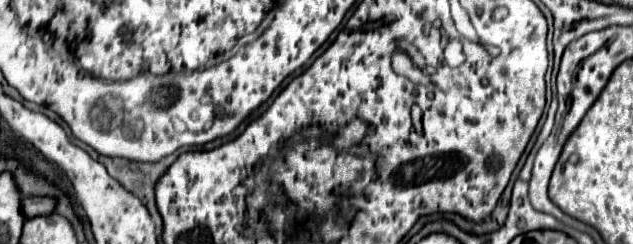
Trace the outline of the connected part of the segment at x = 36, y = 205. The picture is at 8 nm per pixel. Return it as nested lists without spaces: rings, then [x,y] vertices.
[[[34,196],[34,198],[24,198],[24,208],[26,216],[42,216],[42,214],[52,214],[56,210],[58,200],[48,198],[48,196]]]

